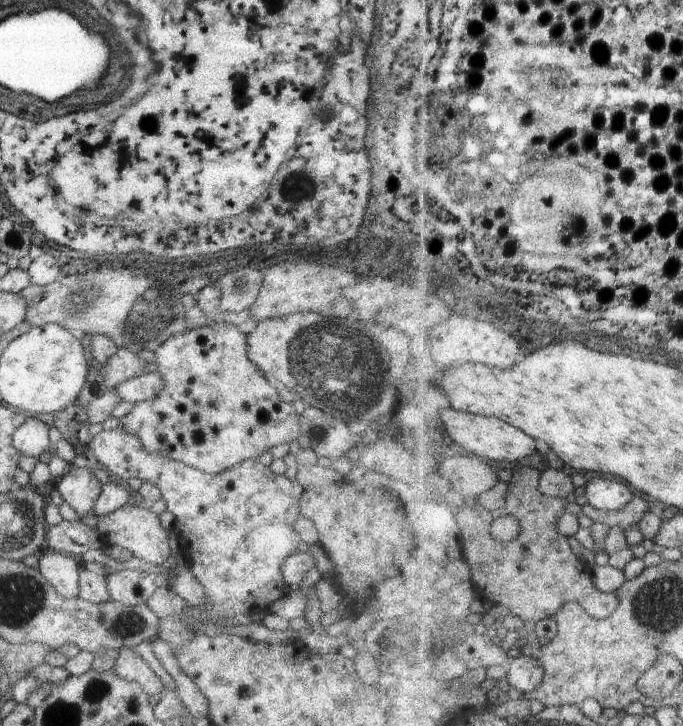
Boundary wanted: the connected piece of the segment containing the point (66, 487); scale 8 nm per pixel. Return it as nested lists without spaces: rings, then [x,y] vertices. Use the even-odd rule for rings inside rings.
[[[70,464],[66,474],[55,481],[54,488],[80,517],[92,514],[94,502],[101,492],[101,484],[97,478],[85,468]]]

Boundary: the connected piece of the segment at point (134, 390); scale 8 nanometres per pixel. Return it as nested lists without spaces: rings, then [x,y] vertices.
[[[143,373],[110,390],[113,390],[120,401],[135,404],[157,398],[162,388],[163,383],[157,373]]]

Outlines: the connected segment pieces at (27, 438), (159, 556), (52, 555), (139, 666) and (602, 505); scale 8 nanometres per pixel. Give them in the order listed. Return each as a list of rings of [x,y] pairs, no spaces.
[[[25,415],[25,422],[14,430],[12,447],[20,454],[38,458],[50,451],[49,428],[34,416]]]
[[[126,502],[125,506],[114,510],[103,518],[98,517],[99,535],[106,538],[109,545],[124,548],[134,558],[143,560],[152,566],[166,565],[170,560],[168,532],[164,530],[156,514],[152,513],[148,506],[138,507],[132,502]]]
[[[48,549],[42,550],[39,556],[39,572],[58,596],[66,601],[82,597],[79,586],[82,564],[79,559]]]
[[[128,648],[119,650],[112,671],[123,680],[135,683],[148,697],[162,691],[163,684],[143,658]]]
[[[592,478],[586,487],[587,500],[596,510],[618,512],[634,500],[630,486],[616,478]]]

